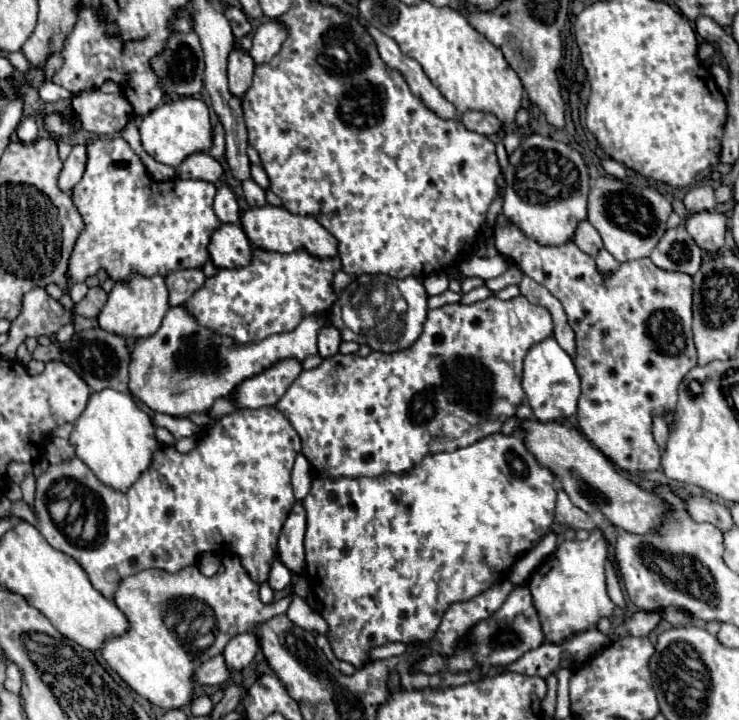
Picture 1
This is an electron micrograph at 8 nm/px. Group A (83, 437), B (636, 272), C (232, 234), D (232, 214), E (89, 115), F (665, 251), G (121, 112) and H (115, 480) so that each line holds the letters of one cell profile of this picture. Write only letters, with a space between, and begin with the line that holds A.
A H
B
C
D
E G
F

